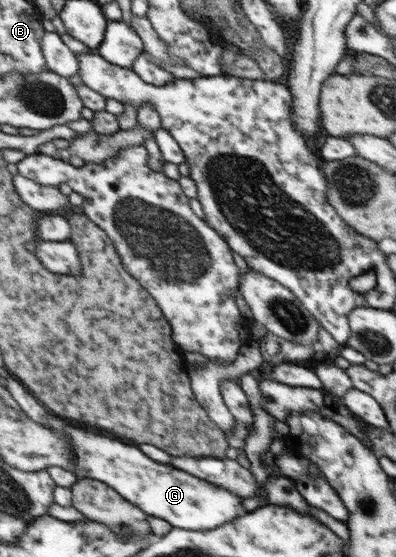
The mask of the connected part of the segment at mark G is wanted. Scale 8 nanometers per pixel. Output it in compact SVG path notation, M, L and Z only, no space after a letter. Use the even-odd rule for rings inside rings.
M50 411L41 424L61 431L69 439L75 453L78 479L90 478L106 483L124 499L137 504L149 516L165 519L173 524L174 528L192 531L216 530L217 527L236 521L240 515L246 513L240 505L243 498L236 492L190 475L189 472L179 470L170 463L161 464L148 459L138 447L94 435L86 431L86 428L72 427L68 425L68 421L54 417Z

